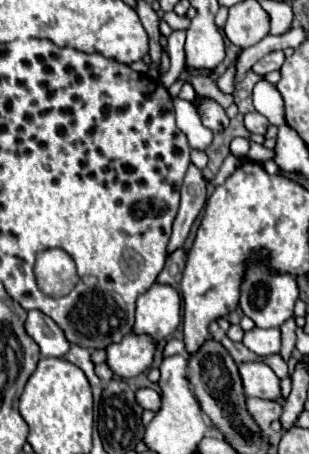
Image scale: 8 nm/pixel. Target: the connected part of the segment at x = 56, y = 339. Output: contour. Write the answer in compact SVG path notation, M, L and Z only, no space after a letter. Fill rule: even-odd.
M29 310L25 320L25 332L41 350L41 356L65 356L69 342L65 340L63 330L43 312Z

